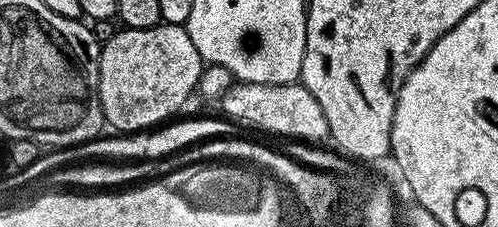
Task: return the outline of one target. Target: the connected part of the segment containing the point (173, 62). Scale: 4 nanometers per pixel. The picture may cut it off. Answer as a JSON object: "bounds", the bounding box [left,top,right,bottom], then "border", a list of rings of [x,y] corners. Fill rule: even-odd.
{"bounds":[97,22,203,134],"border":[[[164,22],[155,25],[153,28],[126,28],[122,27],[115,33],[101,49],[101,61],[99,62],[99,82],[97,83],[97,98],[101,102],[101,114],[106,125],[117,128],[121,134],[136,134],[146,130],[156,129],[158,126],[164,125],[166,122],[172,121],[178,115],[177,111],[184,106],[189,100],[189,95],[197,92],[197,83],[201,81],[201,73],[203,71],[203,61],[199,50],[195,50],[195,42],[191,42],[188,27],[179,24],[166,24]]]}

